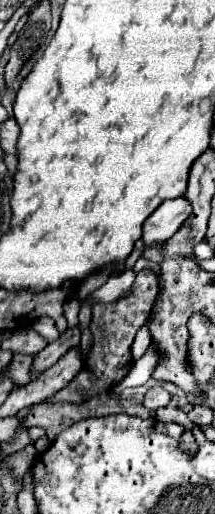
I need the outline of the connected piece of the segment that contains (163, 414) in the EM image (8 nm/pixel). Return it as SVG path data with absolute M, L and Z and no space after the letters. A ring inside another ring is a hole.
M165 406L165 408L157 410L157 418L159 418L159 420L165 420L165 422L179 422L179 424L183 424L188 430L191 430L195 426L195 424L191 424L191 420L187 418L187 414L185 414L183 410L179 410L179 408L169 408L169 406Z

